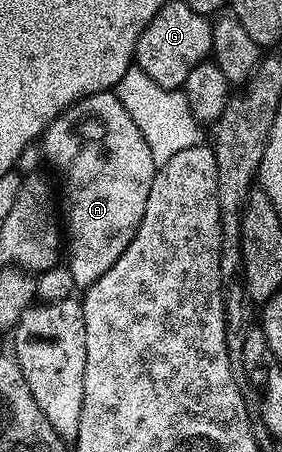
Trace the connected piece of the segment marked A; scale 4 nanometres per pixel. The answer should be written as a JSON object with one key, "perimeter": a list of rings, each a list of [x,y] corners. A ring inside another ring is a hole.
{"perimeter":[[[102,90],[78,98],[68,110],[62,110],[41,135],[43,154],[51,166],[59,169],[63,181],[61,206],[65,211],[65,265],[73,272],[76,287],[86,288],[97,284],[101,276],[117,262],[117,256],[129,248],[135,239],[141,216],[145,216],[145,200],[155,179],[156,164],[141,128],[133,124],[133,116],[125,112],[118,93]]]}

